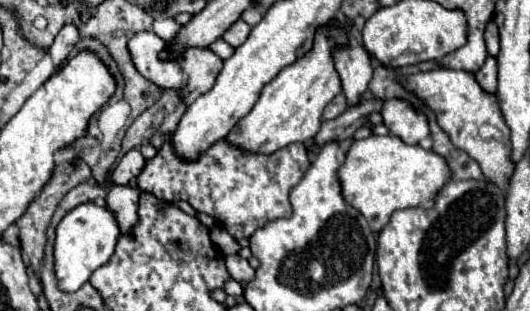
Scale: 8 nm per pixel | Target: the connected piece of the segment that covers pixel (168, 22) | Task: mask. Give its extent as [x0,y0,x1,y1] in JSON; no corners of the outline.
[152,16,180,42]

